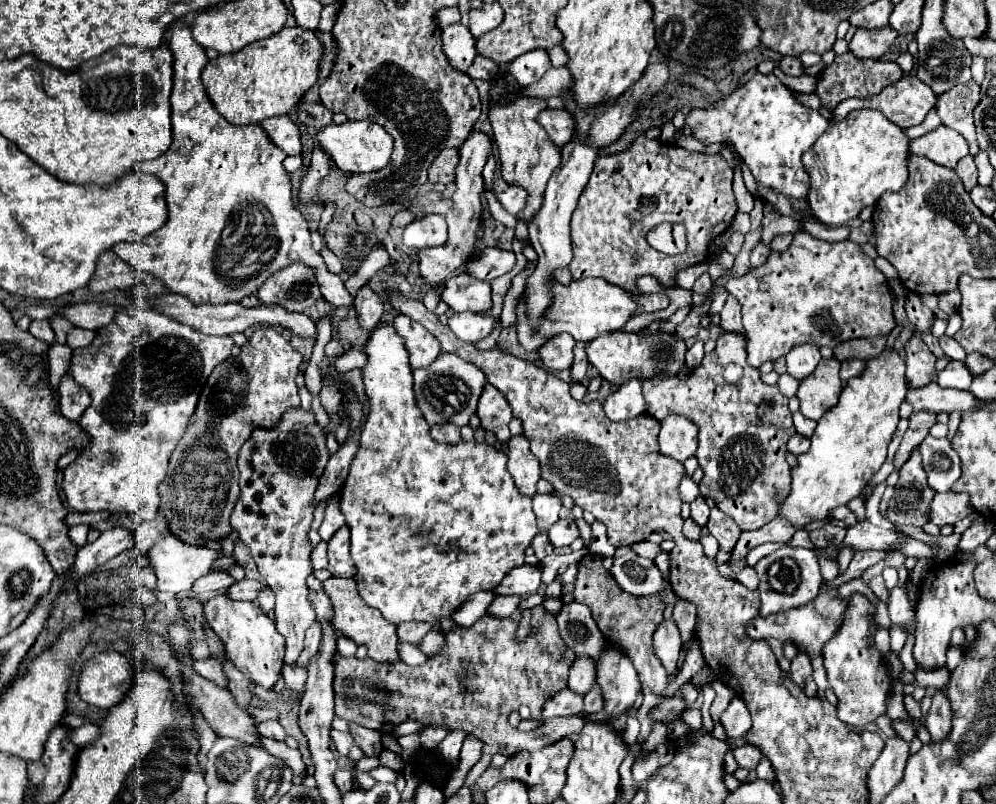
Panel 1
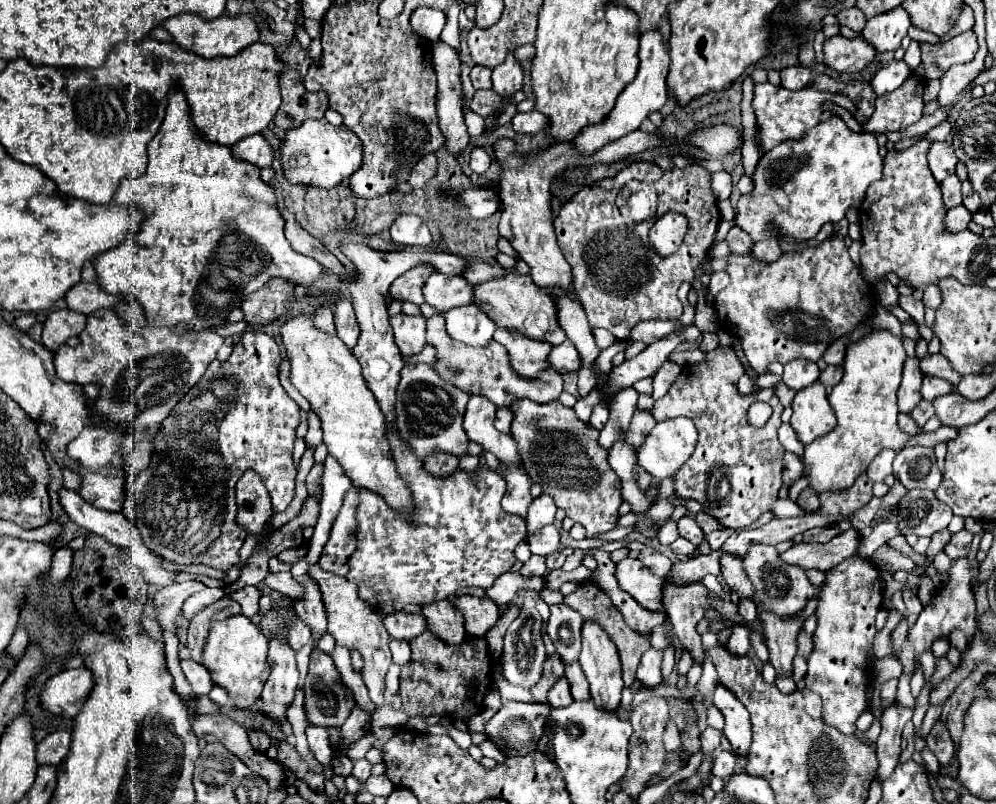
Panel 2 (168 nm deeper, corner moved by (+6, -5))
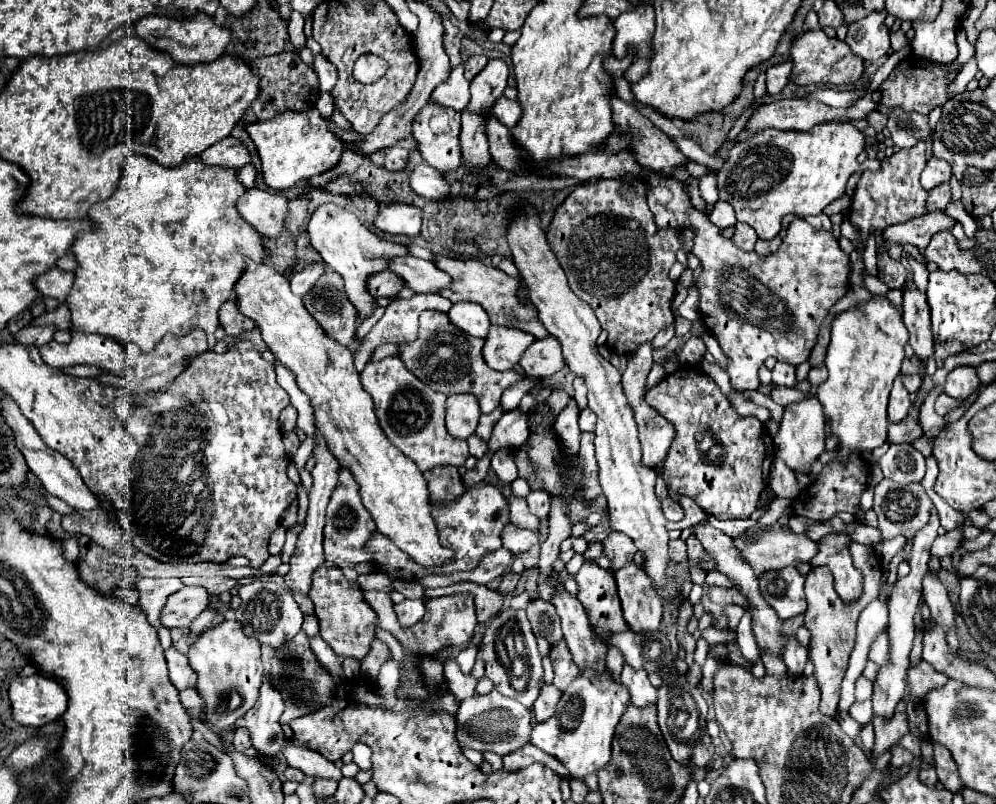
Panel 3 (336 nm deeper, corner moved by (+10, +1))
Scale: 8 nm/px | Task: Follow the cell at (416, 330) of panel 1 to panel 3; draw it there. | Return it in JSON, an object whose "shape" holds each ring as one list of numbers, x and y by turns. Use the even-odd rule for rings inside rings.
{"shape":[[415,294,409,300,393,298,385,308,385,314,373,326,373,330,365,336,365,342,357,348,353,356,353,364,357,372,369,362,375,346,383,342,411,342,415,340,415,332,419,328,421,308,451,308,451,302,439,294]]}

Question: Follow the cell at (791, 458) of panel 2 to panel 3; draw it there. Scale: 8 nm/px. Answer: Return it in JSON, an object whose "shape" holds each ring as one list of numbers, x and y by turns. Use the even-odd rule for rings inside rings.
{"shape":[[775,460,771,466,769,488,773,490,777,498,795,498,799,494,799,484,797,484,795,474,791,474,787,466,783,466,783,462,779,460]]}

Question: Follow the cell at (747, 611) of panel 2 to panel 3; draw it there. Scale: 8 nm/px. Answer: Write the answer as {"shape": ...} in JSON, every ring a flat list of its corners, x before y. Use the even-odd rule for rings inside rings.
{"shape":[[745,612,745,616,741,618,741,622,737,626,737,644,739,644,739,650,745,658,745,662,755,664,761,658,761,650,755,642,753,632,751,632,751,616,747,612]]}

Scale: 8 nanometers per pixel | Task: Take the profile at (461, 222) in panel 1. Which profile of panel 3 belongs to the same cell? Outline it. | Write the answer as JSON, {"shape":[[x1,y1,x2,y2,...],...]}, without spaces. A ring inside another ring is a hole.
{"shape":[[389,270,375,272,375,274,371,274,367,278,367,290,375,298,379,298,379,296,395,298,401,288,403,288,403,280,401,278,395,278,395,274,391,274]]}

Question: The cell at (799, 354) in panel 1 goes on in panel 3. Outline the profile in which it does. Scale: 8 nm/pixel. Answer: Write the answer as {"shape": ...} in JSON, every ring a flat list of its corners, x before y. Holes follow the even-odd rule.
{"shape":[[777,362,773,368,773,384,795,386,795,366,787,366,787,362]]}

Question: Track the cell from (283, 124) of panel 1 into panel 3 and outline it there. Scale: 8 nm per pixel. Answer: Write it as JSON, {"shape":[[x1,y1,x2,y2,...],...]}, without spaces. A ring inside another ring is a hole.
{"shape":[[229,136,213,144,205,152,201,152,199,158,205,166,221,166,221,168,235,168,235,170,249,164,247,148,239,140]]}

